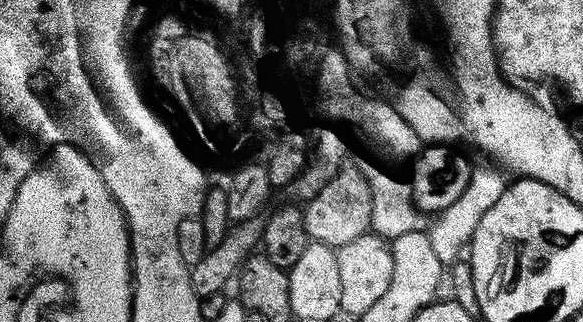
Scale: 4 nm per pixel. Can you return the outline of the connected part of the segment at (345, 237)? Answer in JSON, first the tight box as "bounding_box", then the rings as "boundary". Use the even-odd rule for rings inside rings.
{"bounding_box":[303,167,373,247],"boundary":[[[345,167],[330,177],[333,178],[310,199],[309,206],[303,209],[303,224],[310,242],[340,247],[370,232],[373,195],[369,180],[361,169]]]}

